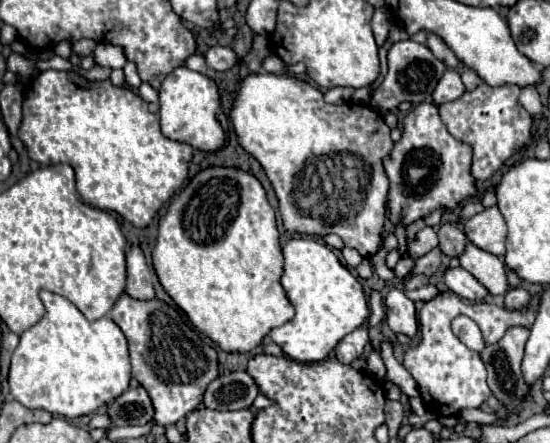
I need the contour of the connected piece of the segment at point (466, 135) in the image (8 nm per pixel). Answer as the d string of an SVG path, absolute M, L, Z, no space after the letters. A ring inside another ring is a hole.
M480 83L474 91L466 91L460 99L440 105L440 117L450 131L450 135L472 147L472 167L470 173L478 181L490 179L502 163L520 151L520 145L530 139L532 117L518 105L520 87L518 85L500 85L490 87Z

